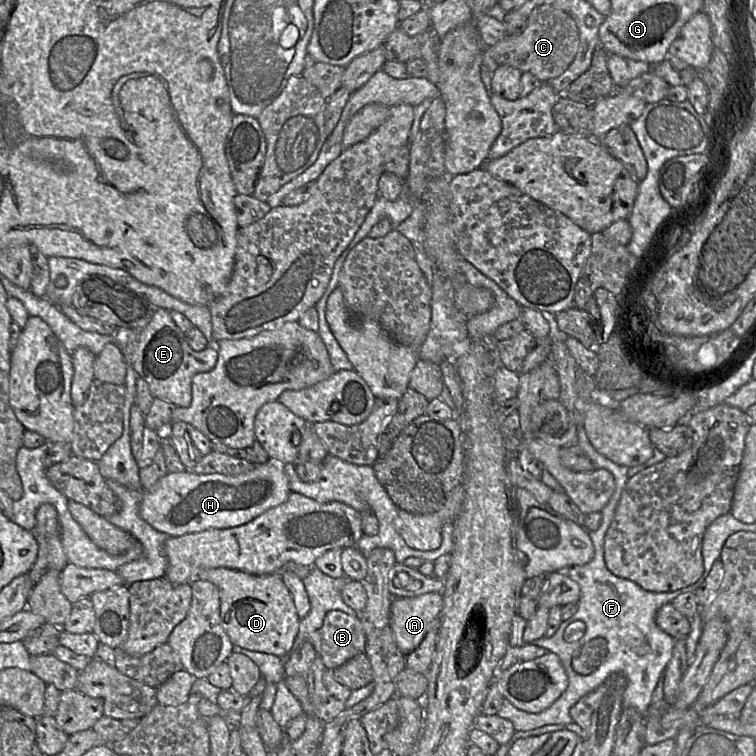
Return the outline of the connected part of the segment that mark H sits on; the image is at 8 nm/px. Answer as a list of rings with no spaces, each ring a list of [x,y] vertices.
[[[272,461],[239,475],[196,474],[192,471],[166,473],[149,490],[142,492],[139,516],[168,537],[197,533],[208,529],[224,529],[245,524],[266,510],[285,502],[291,493],[289,480],[281,465]]]

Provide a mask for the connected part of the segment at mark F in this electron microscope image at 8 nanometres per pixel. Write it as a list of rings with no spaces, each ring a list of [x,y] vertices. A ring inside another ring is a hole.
[[[578,428],[577,444],[595,468],[607,470],[613,475],[615,487],[608,503],[601,510],[600,526],[589,532],[594,546],[592,558],[584,565],[566,567],[558,571],[576,581],[580,586],[581,594],[577,602],[577,612],[563,621],[553,635],[544,635],[531,642],[559,656],[568,676],[568,686],[548,708],[539,713],[523,711],[504,699],[497,715],[510,720],[516,732],[532,730],[544,725],[572,723],[571,708],[612,674],[620,674],[625,679],[622,695],[623,707],[634,708],[644,716],[665,668],[672,658],[676,643],[676,640],[659,628],[655,615],[661,606],[671,602],[685,591],[682,592],[681,589],[672,592],[644,590],[635,582],[614,575],[605,564],[604,538],[628,480],[628,467],[620,466],[597,452],[583,428]],[[577,620],[585,623],[585,633],[580,639],[568,642],[564,638],[565,630]]]

